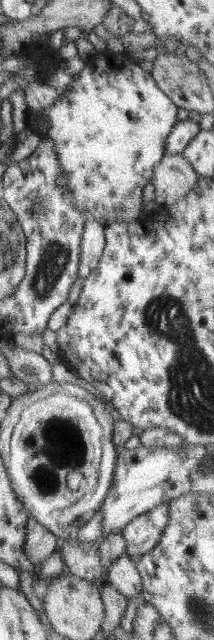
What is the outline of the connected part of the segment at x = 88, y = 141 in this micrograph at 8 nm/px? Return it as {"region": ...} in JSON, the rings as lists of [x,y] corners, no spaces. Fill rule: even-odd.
{"region":[[[108,52],[97,53],[89,58],[83,70],[72,77],[74,82],[66,88],[67,92],[40,113],[40,118],[48,117],[47,135],[39,133],[40,137],[53,140],[63,168],[63,174],[59,176],[57,183],[67,188],[63,191],[73,194],[73,203],[80,212],[91,212],[103,226],[116,221],[136,222],[145,203],[142,190],[153,180],[154,167],[166,153],[166,139],[179,121],[176,118],[178,107],[158,88],[151,73],[142,70],[134,62],[128,62],[124,66],[111,58]]]}

